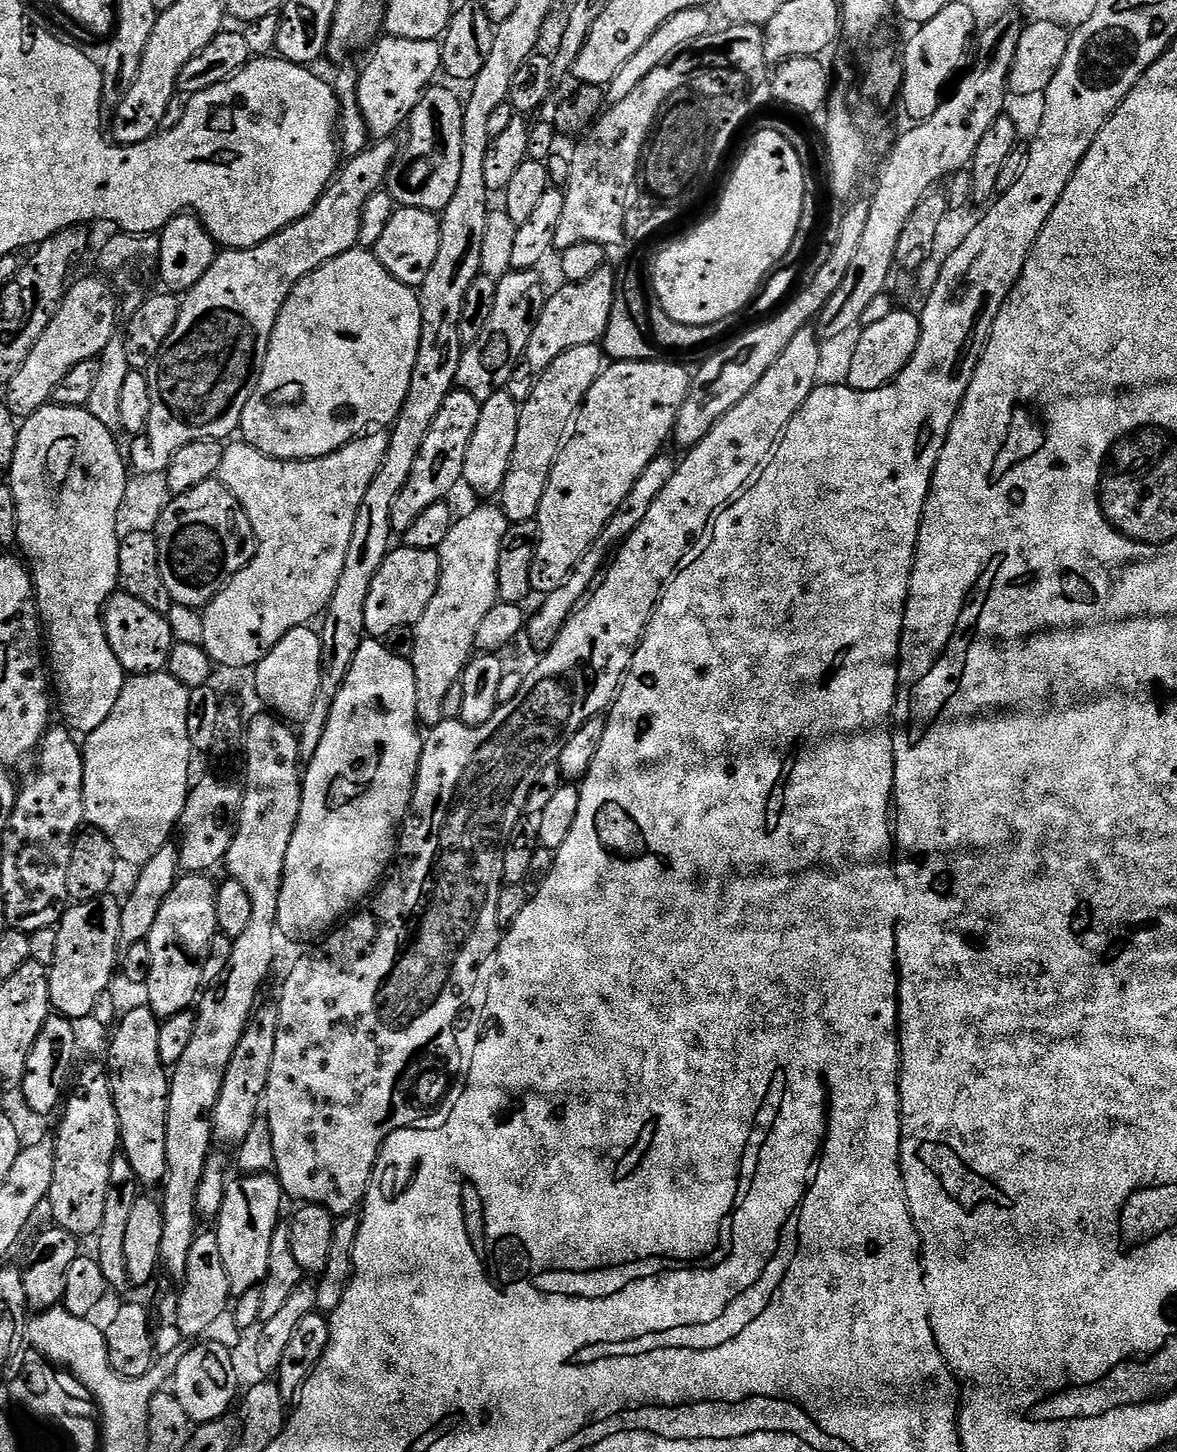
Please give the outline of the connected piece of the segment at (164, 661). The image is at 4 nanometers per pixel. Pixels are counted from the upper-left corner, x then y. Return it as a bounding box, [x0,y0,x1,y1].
[103,590,174,676]

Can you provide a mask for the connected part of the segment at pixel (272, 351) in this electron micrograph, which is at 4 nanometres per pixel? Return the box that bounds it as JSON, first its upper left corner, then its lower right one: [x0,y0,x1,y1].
[239,246,422,460]

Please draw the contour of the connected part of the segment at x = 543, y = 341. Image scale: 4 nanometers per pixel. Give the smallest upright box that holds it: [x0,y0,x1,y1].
[523,266,617,377]

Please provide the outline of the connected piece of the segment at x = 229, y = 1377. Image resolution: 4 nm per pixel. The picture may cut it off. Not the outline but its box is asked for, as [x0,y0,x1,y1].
[174,1342,236,1425]

